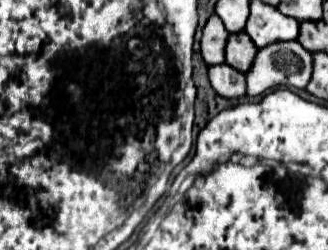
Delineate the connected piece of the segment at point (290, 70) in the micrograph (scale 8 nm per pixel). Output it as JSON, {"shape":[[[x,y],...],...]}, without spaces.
{"shape":[[[296,40],[272,42],[264,48],[258,48],[250,70],[244,74],[246,76],[246,94],[248,96],[258,96],[258,94],[266,92],[268,88],[276,88],[276,86],[304,88],[306,82],[310,80],[310,70],[312,70],[310,52],[300,42],[296,42]]]}

